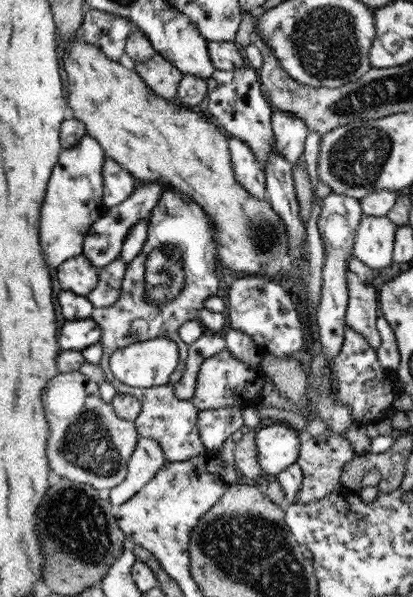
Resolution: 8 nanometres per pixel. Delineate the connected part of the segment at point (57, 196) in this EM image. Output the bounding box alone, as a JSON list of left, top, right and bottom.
[40,134,107,270]

